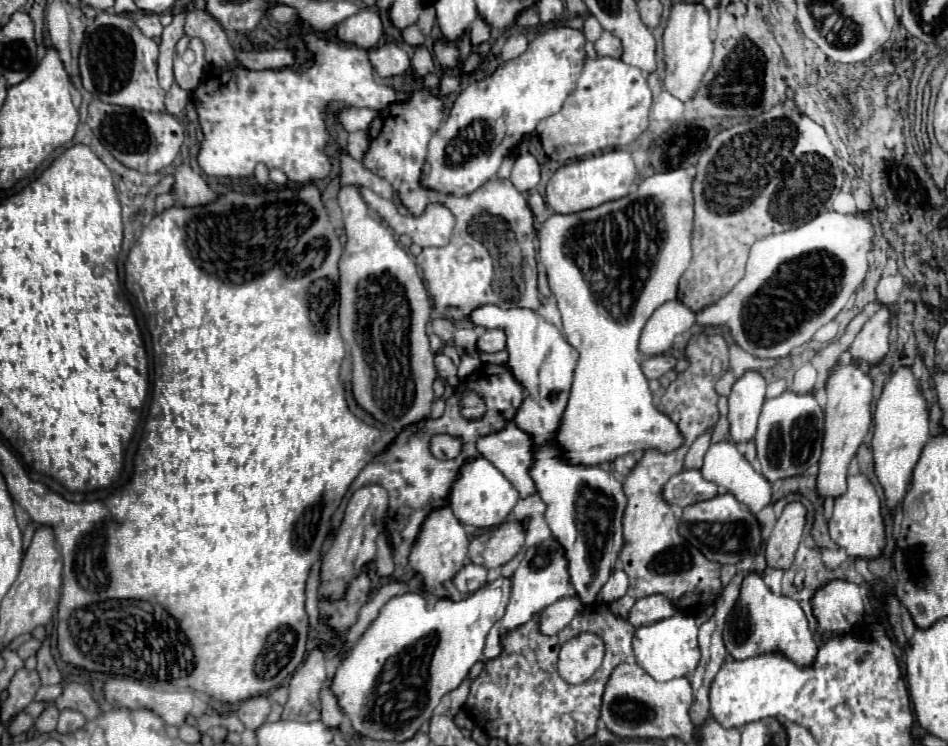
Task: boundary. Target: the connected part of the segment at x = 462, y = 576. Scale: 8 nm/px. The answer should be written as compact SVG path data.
M468 563L454 577L454 585L462 595L470 595L486 585L486 569L480 565Z

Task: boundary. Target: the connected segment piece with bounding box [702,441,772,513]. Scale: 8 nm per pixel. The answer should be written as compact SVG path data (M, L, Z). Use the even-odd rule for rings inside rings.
M722 441L722 443L714 443L710 445L706 457L704 457L704 465L702 465L702 475L720 485L720 487L726 487L742 505L746 505L752 513L758 513L762 511L770 499L772 499L772 487L770 483L752 469L752 465L744 459L744 455L738 453L736 445L732 441Z

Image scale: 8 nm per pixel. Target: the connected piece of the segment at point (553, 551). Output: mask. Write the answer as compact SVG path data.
M550 537L536 547L528 547L524 559L520 561L520 567L516 569L516 573L512 577L512 595L510 595L510 603L506 607L506 615L498 623L494 623L494 627L490 629L490 633L486 637L484 661L500 655L500 635L502 633L512 631L514 627L526 623L528 619L532 619L532 615L540 613L542 609L546 609L554 601L568 597L568 595L572 595L572 587L570 587L570 576L564 549L560 543Z

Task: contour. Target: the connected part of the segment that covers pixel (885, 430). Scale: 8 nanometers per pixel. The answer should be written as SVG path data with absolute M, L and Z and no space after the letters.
M900 367L888 379L873 414L874 433L871 441L876 477L884 487L888 509L896 509L896 505L906 495L906 485L910 481L910 473L920 459L922 447L928 441L928 411L926 399L922 397L920 385L912 377L910 367Z

